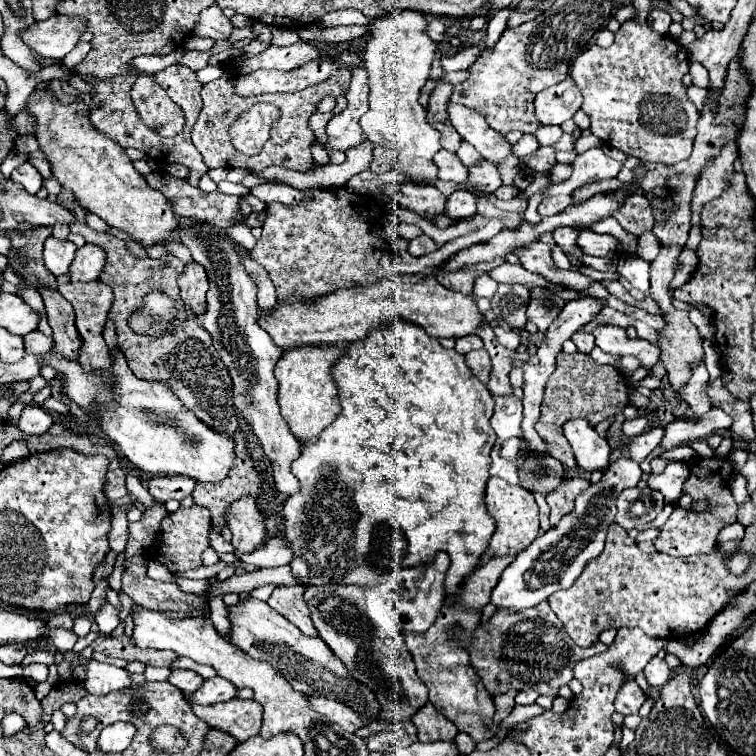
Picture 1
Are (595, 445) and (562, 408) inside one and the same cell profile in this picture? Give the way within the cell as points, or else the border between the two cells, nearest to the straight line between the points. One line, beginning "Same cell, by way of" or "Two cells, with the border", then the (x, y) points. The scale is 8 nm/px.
Two cells, with the border (577, 470), (578, 464), (575, 460), (573, 449), (565, 436), (563, 426), (571, 420), (582, 418), (594, 427)

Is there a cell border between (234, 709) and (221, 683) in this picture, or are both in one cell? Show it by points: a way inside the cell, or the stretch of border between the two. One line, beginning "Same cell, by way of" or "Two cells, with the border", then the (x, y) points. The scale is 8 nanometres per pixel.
Two cells, with the border (190, 696), (193, 702), (198, 702), (200, 705), (211, 705), (219, 702), (228, 702), (229, 700), (232, 700), (233, 698), (237, 697)

